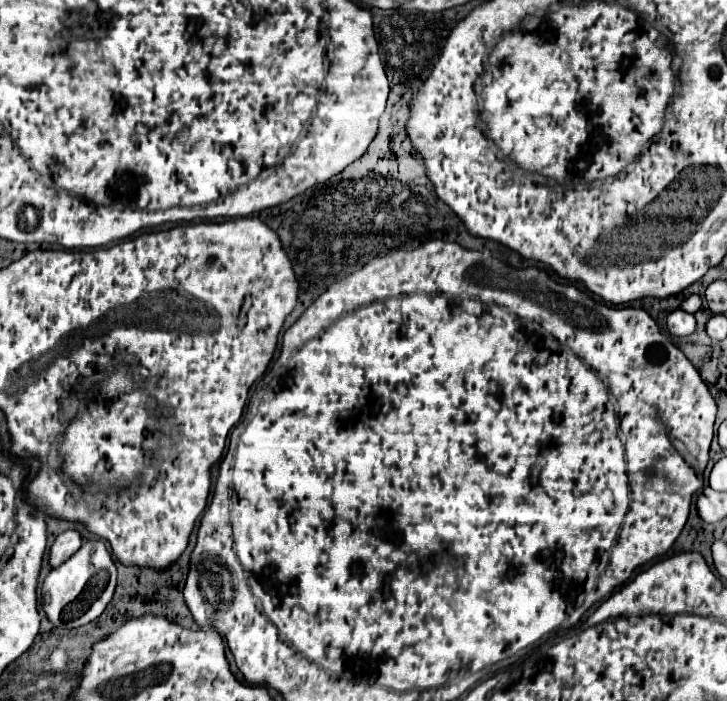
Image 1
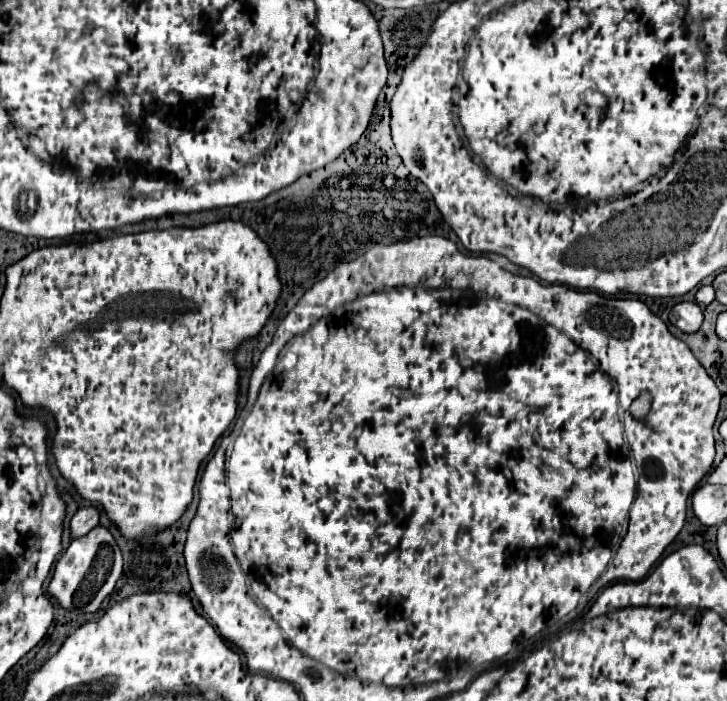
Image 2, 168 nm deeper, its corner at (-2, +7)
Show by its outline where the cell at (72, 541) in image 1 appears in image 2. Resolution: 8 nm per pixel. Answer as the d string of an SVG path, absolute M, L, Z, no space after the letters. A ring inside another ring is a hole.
M92 506L80 508L70 520L70 538L86 536L98 524L98 516L100 516L98 510L92 508Z

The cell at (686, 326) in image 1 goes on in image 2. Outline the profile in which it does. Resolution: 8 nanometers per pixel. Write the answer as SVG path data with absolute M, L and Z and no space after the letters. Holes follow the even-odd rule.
M680 302L670 310L670 322L682 332L696 332L702 318L702 308L696 302Z

